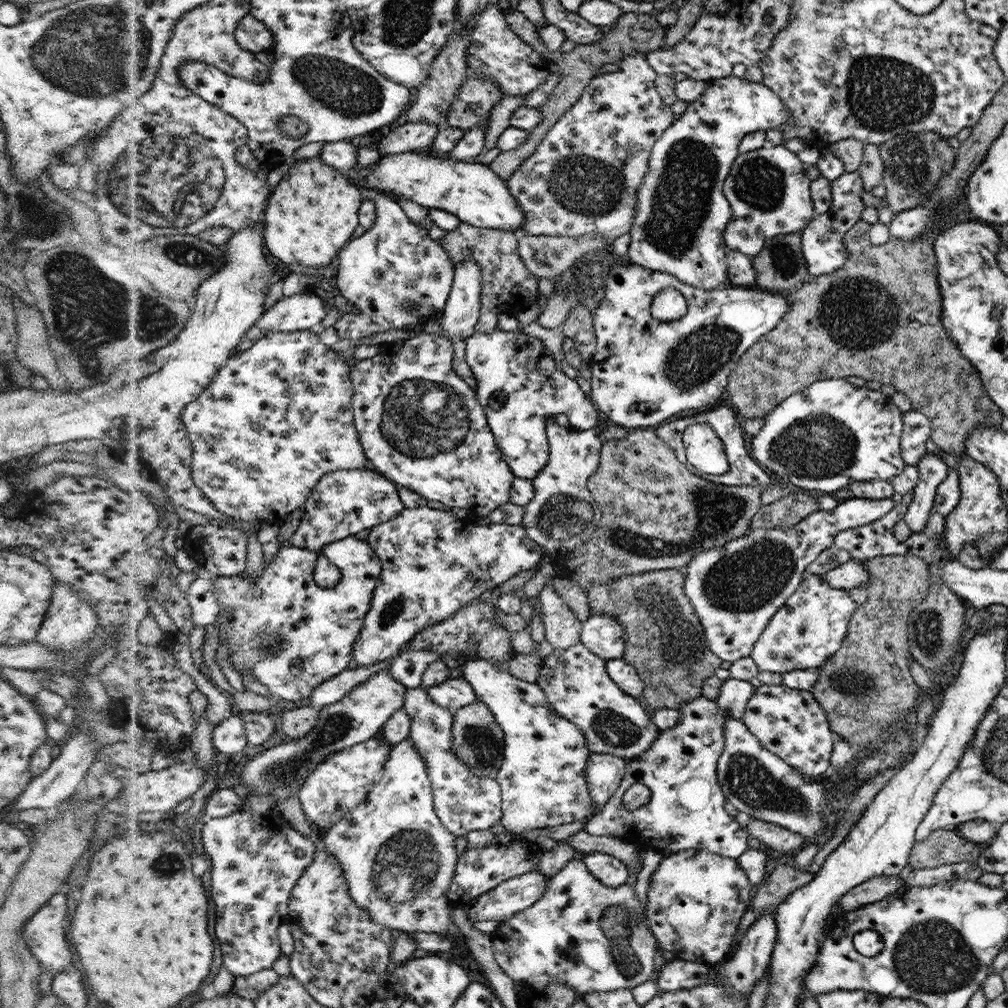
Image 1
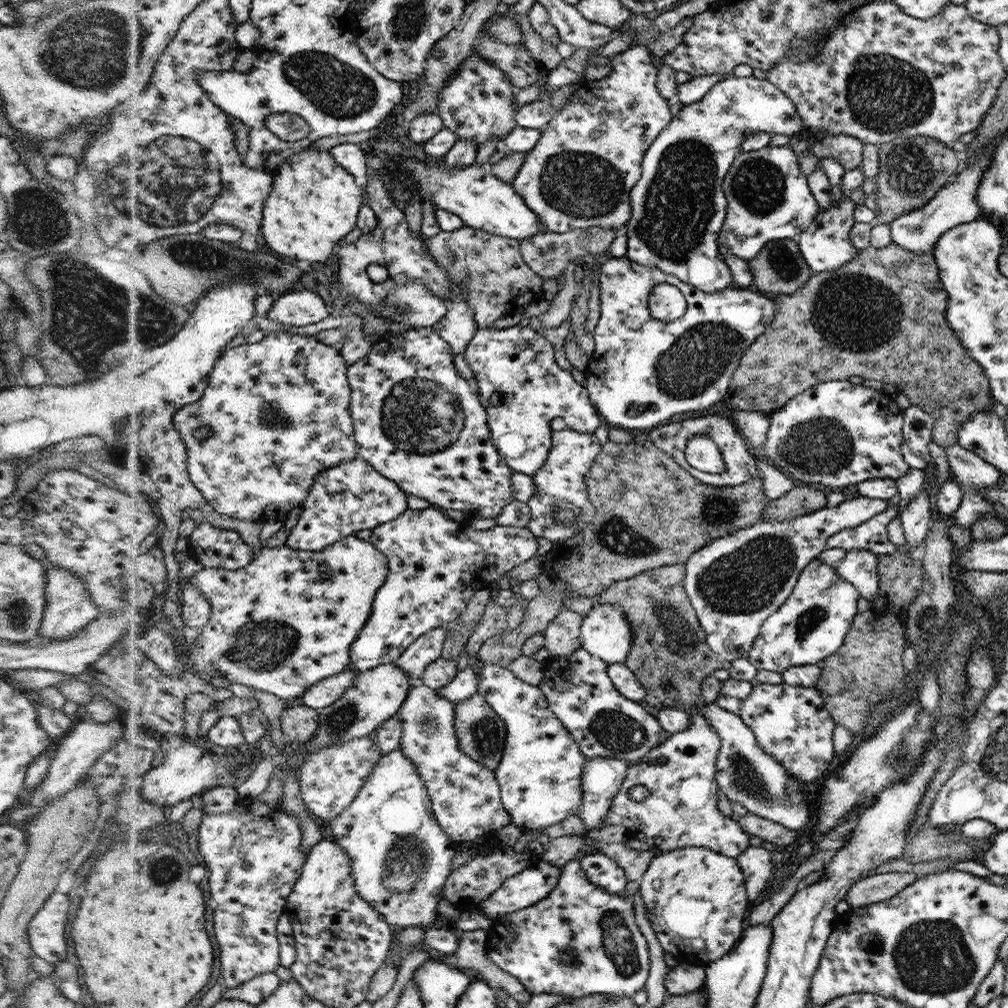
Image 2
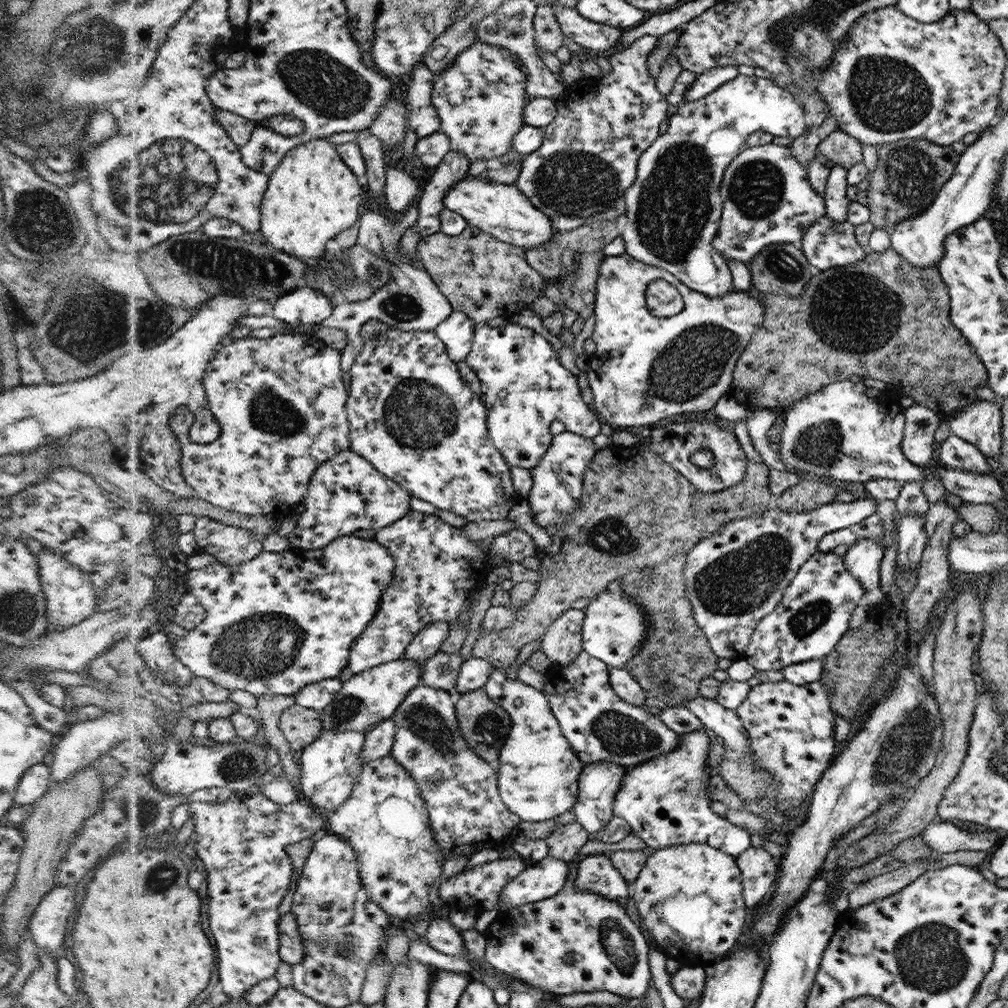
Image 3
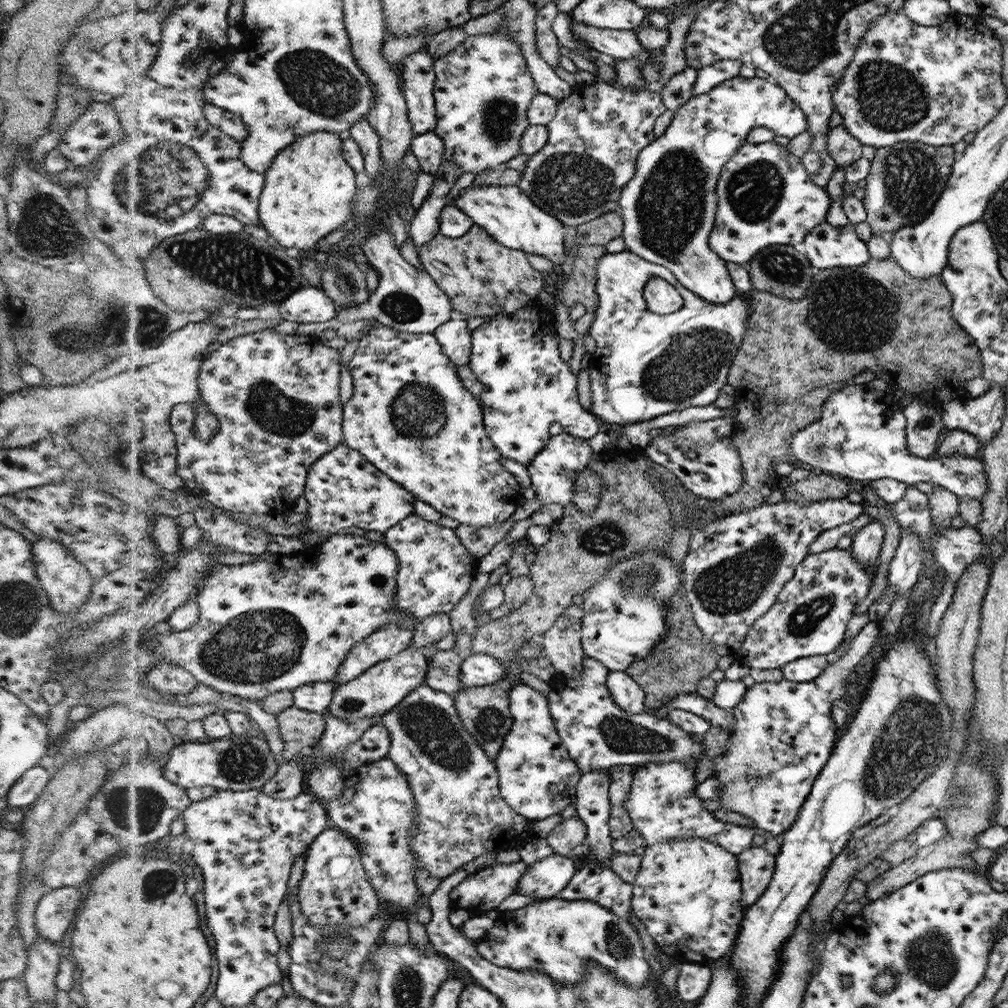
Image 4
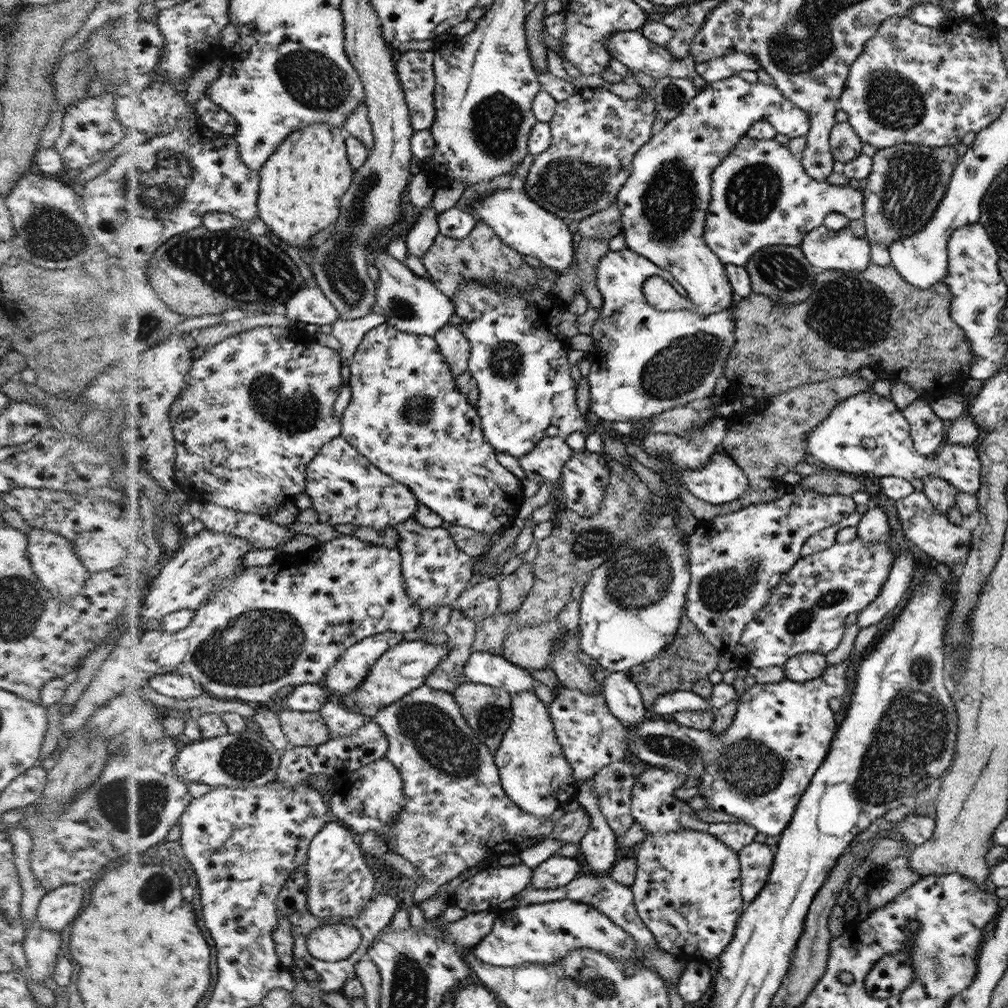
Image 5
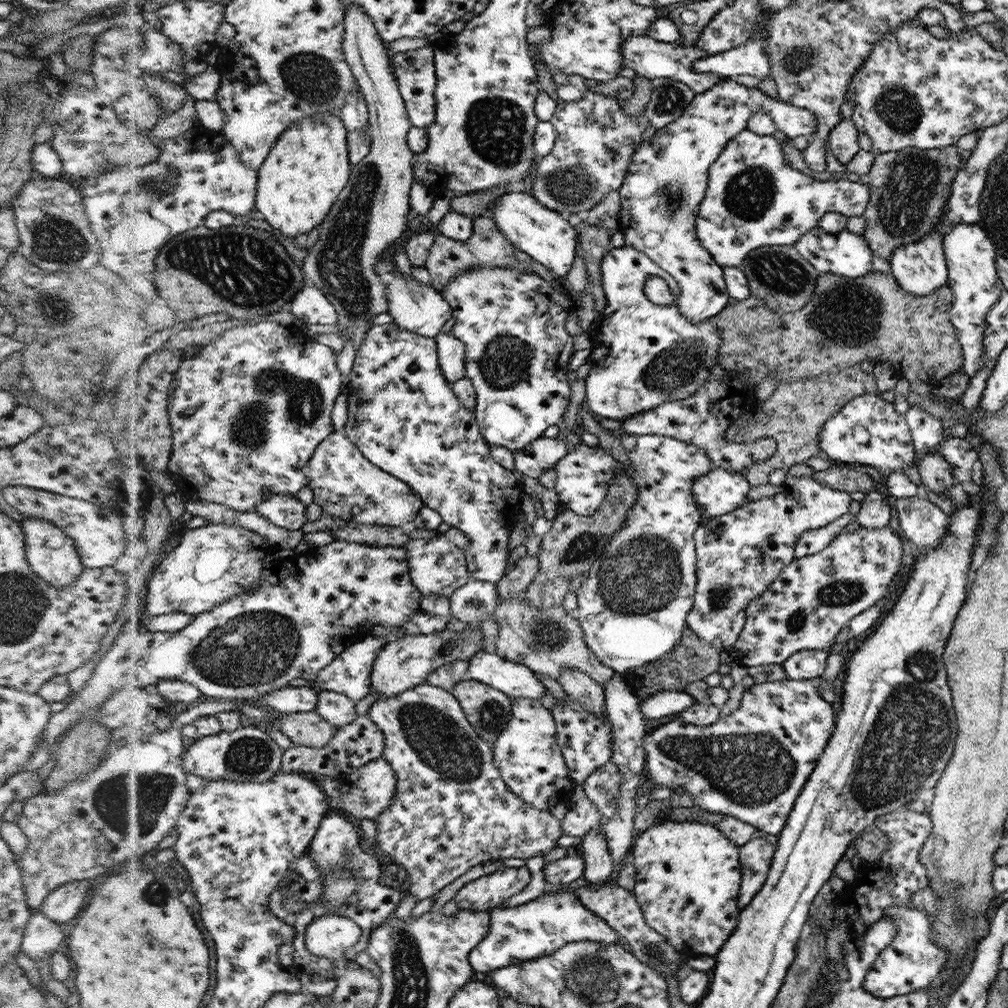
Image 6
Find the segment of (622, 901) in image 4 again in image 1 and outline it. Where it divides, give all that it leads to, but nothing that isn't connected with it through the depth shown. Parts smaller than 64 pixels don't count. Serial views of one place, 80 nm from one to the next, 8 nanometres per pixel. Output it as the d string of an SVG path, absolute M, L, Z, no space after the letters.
M590 853L583 858L584 864L592 872L596 880L610 888L620 888L626 884L629 874L627 865L608 853Z

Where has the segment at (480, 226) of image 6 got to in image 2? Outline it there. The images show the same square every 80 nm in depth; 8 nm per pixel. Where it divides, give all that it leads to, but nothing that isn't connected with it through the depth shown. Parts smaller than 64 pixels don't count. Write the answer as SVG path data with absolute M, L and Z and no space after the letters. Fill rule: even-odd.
M464 225L458 231L440 231L432 238L424 238L425 249L449 274L451 290L446 300L464 293L475 310L480 329L492 327L502 317L522 315L524 308L543 299L541 276L538 276L522 258L516 239L498 236ZM470 277L471 282L463 282Z

